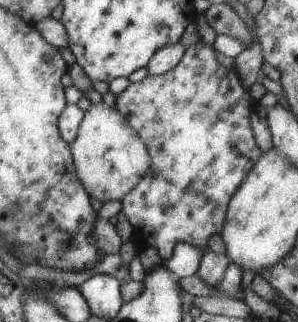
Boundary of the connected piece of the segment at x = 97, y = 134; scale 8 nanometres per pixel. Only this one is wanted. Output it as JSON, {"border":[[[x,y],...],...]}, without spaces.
{"border":[[[103,101],[91,103],[70,144],[74,172],[83,190],[102,203],[121,200],[150,167],[149,153],[141,137],[127,124],[124,116]]]}

